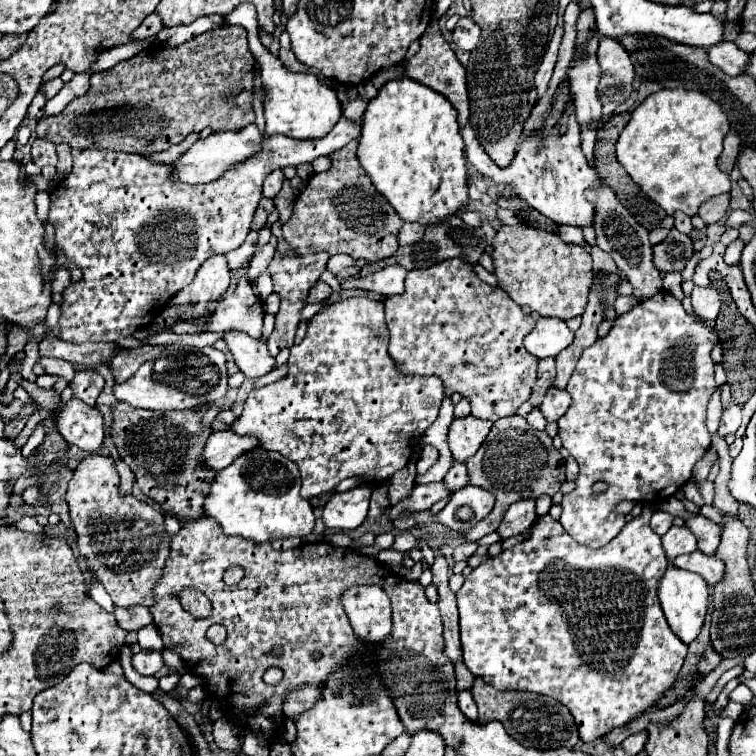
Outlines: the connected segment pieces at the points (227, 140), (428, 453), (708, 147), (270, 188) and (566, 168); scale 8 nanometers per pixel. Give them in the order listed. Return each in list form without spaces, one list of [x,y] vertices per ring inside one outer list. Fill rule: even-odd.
[[[250,123],[242,129],[236,131],[220,131],[220,133],[212,133],[208,139],[198,139],[176,163],[174,169],[178,171],[178,179],[180,181],[188,181],[188,183],[204,183],[204,181],[214,181],[218,177],[222,177],[226,171],[238,167],[240,163],[244,163],[248,157],[254,157],[260,147],[262,141],[266,139],[264,133],[260,133],[260,129],[256,127],[256,123]]]
[[[424,447],[422,453],[420,453],[420,459],[418,459],[418,463],[416,463],[418,475],[424,475],[436,461],[438,461],[438,449],[434,449],[434,447]]]
[[[662,89],[646,97],[634,109],[628,125],[624,127],[616,143],[616,155],[628,175],[634,179],[634,183],[638,183],[640,189],[668,215],[682,211],[692,217],[696,215],[698,207],[710,197],[730,193],[730,177],[718,169],[718,157],[722,153],[722,143],[728,131],[730,125],[726,115],[722,113],[720,105],[716,105],[710,97],[686,89]]]
[[[276,169],[274,173],[270,173],[264,181],[264,197],[274,199],[278,195],[278,191],[282,189],[282,181],[284,181],[284,171]]]
[[[560,83],[552,103],[546,111],[546,117],[542,121],[542,127],[536,129],[530,137],[524,137],[516,157],[512,159],[512,163],[506,169],[496,167],[494,161],[490,161],[490,157],[484,153],[484,149],[480,147],[474,131],[470,125],[462,127],[460,133],[464,137],[464,145],[466,145],[466,157],[468,161],[490,181],[504,185],[504,187],[512,187],[512,191],[516,193],[518,199],[526,201],[532,209],[540,211],[544,217],[548,217],[550,221],[558,223],[558,225],[572,225],[572,227],[584,227],[584,225],[592,225],[592,217],[594,217],[594,205],[586,201],[584,197],[584,189],[594,185],[598,175],[592,167],[588,167],[582,149],[580,149],[580,125],[576,121],[576,107],[574,107],[574,99],[572,93],[566,91],[566,103],[562,107],[560,115],[568,115],[568,123],[566,123],[566,131],[562,131],[560,125],[560,117],[556,119],[556,123],[546,129],[548,119],[554,115],[554,107],[558,101],[558,95],[566,91],[566,85]]]

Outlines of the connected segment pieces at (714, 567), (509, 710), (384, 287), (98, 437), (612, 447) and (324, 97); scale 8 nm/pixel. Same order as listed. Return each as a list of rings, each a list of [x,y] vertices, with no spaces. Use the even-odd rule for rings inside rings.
[[[692,551],[688,555],[678,555],[674,559],[674,565],[680,567],[680,569],[686,569],[686,571],[694,571],[698,575],[702,575],[702,579],[708,583],[708,585],[714,585],[714,581],[718,581],[724,573],[724,563],[716,557],[708,557],[700,551]]]
[[[474,677],[472,695],[478,705],[480,723],[488,723],[492,719],[500,721],[508,731],[508,735],[520,741],[522,745],[536,749],[560,749],[560,747],[572,749],[580,741],[572,713],[552,697],[530,693],[530,691],[514,691],[514,689],[496,691],[492,685],[484,683],[482,677]]]
[[[386,265],[376,273],[370,273],[362,279],[356,279],[354,287],[368,289],[368,291],[374,291],[374,293],[380,293],[380,295],[386,295],[386,297],[398,295],[398,293],[404,293],[406,273],[408,271],[402,265]]]
[[[72,397],[58,411],[58,433],[82,451],[98,451],[104,443],[104,417],[98,407]]]
[[[660,291],[660,293],[656,293],[654,297],[644,299],[644,301],[640,301],[638,305],[634,305],[628,313],[616,317],[616,321],[614,321],[610,333],[608,333],[606,337],[598,339],[592,347],[584,349],[584,353],[582,353],[582,357],[580,357],[580,361],[578,361],[578,365],[576,365],[576,369],[574,369],[570,381],[568,381],[568,387],[566,387],[566,391],[572,395],[572,405],[570,405],[570,409],[566,411],[566,415],[560,417],[560,423],[558,423],[558,425],[560,425],[560,427],[558,427],[558,433],[560,433],[562,445],[570,451],[570,455],[572,455],[572,457],[578,461],[578,465],[580,465],[580,475],[578,475],[578,479],[576,479],[576,489],[574,489],[572,493],[564,495],[564,499],[562,499],[562,503],[560,503],[560,505],[562,505],[560,523],[562,523],[562,527],[572,535],[572,539],[574,539],[576,543],[586,545],[586,547],[592,547],[592,549],[606,545],[606,543],[612,541],[612,539],[618,535],[618,531],[624,527],[624,515],[618,515],[618,513],[614,511],[616,503],[620,503],[620,501],[624,501],[624,499],[660,503],[660,501],[668,499],[670,495],[674,495],[686,481],[690,481],[690,477],[692,477],[692,467],[696,465],[698,459],[704,457],[704,453],[706,453],[708,447],[710,447],[710,433],[708,433],[708,429],[706,429],[706,405],[708,405],[708,399],[710,399],[710,395],[712,395],[712,391],[714,391],[714,361],[712,361],[712,357],[710,357],[710,351],[712,351],[714,343],[716,343],[716,341],[714,341],[714,337],[712,337],[712,333],[710,333],[708,327],[700,325],[694,317],[690,317],[690,315],[684,311],[682,303],[680,303],[678,299],[672,297],[672,293]],[[596,481],[608,483],[606,493],[600,493],[600,495],[594,495],[594,493],[592,493],[592,485],[594,485]]]
[[[238,5],[232,15],[228,15],[228,23],[238,23],[248,31],[248,45],[250,53],[260,65],[260,79],[262,79],[262,91],[264,91],[264,117],[266,117],[266,135],[282,133],[292,139],[316,139],[324,137],[332,125],[340,119],[340,101],[334,93],[334,89],[322,85],[316,75],[312,73],[292,73],[286,71],[286,65],[274,57],[258,37],[258,25],[256,25],[256,9],[252,5]]]

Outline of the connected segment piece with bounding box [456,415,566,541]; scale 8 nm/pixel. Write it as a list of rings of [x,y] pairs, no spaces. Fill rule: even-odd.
[[[512,415],[508,419],[500,419],[490,429],[486,441],[480,445],[476,455],[466,459],[468,467],[468,483],[488,489],[494,497],[494,509],[488,517],[478,521],[470,531],[456,533],[464,535],[468,541],[476,541],[488,533],[496,531],[500,517],[508,505],[522,501],[522,499],[538,499],[540,495],[554,495],[564,479],[564,459],[560,457],[558,449],[552,445],[552,437],[546,431],[538,431],[528,425],[528,421],[520,415]]]

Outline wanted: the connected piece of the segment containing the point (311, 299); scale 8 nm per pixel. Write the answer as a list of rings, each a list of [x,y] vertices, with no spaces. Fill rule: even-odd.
[[[318,283],[318,285],[314,285],[314,287],[310,289],[306,301],[308,301],[308,303],[320,303],[320,301],[324,301],[326,297],[330,297],[330,293],[332,293],[332,289],[330,289],[326,283]]]

